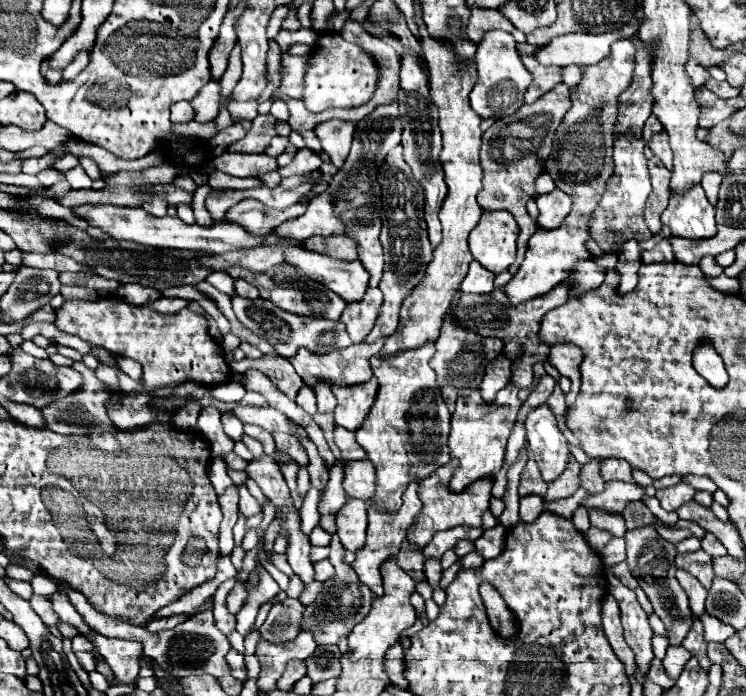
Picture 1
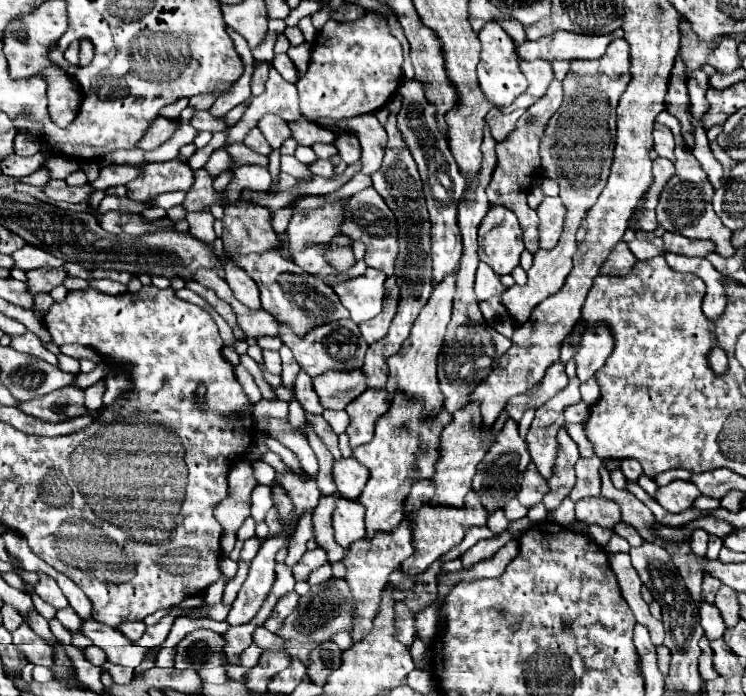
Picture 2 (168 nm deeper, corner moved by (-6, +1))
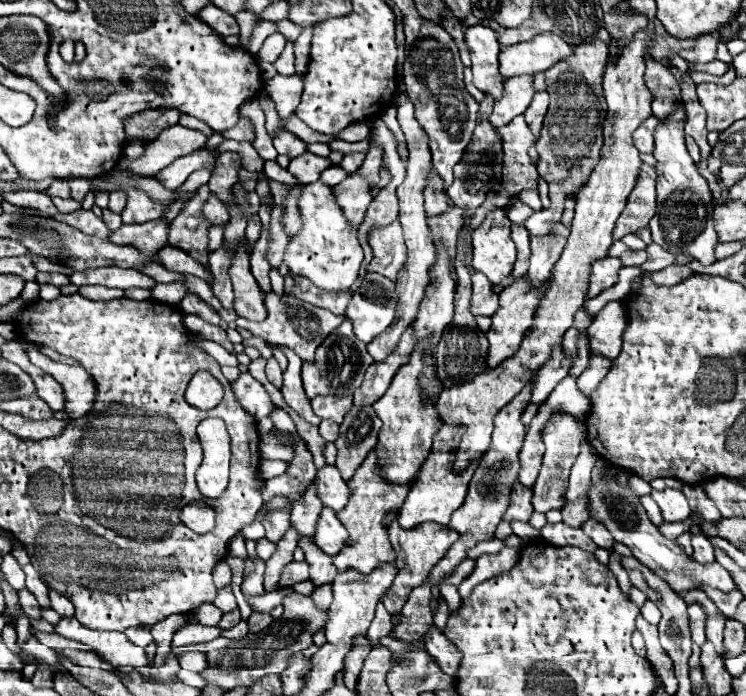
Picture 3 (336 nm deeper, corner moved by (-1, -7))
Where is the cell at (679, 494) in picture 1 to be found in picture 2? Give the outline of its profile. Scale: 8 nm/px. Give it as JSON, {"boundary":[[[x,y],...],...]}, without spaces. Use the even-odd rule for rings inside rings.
{"boundary":[[[675,480],[667,486],[661,486],[655,494],[655,500],[669,512],[683,512],[689,506],[693,506],[695,498],[699,496],[699,488],[693,482]]]}

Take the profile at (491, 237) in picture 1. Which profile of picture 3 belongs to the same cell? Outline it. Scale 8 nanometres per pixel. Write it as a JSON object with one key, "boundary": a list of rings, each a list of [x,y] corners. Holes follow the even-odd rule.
{"boundary":[[[504,210],[488,212],[484,224],[472,232],[474,244],[474,270],[486,274],[492,284],[500,284],[502,278],[510,276],[514,266],[516,248],[508,232],[510,220]]]}

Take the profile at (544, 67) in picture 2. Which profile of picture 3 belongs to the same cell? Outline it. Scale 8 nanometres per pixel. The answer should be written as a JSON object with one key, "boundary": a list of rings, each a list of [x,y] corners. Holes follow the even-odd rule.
{"boundary":[[[514,76],[510,80],[504,80],[504,92],[502,98],[496,100],[494,110],[490,114],[490,122],[500,128],[506,126],[514,116],[524,114],[526,108],[532,102],[534,88],[532,88],[532,76]]]}

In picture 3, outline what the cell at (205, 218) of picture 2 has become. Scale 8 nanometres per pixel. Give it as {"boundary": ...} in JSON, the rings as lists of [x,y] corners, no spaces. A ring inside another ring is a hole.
{"boundary":[[[166,246],[162,248],[158,254],[156,254],[156,262],[162,264],[166,270],[172,270],[172,272],[186,272],[186,274],[198,274],[198,278],[206,280],[208,284],[212,284],[214,278],[208,276],[208,272],[198,264],[194,262],[186,252],[182,250],[176,250],[172,246]]]}

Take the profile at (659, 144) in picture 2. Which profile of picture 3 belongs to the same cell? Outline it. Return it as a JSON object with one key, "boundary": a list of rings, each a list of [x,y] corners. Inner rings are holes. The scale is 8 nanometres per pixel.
{"boundary":[[[650,116],[650,120],[646,120],[646,124],[642,124],[638,128],[638,132],[634,132],[634,146],[644,152],[644,154],[652,154],[654,152],[654,128],[658,126],[658,118]]]}

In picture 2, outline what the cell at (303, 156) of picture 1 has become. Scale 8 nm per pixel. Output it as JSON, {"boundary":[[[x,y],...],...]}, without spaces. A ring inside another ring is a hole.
{"boundary":[[[315,160],[313,164],[309,164],[309,170],[317,176],[333,176],[333,164],[329,160]]]}

